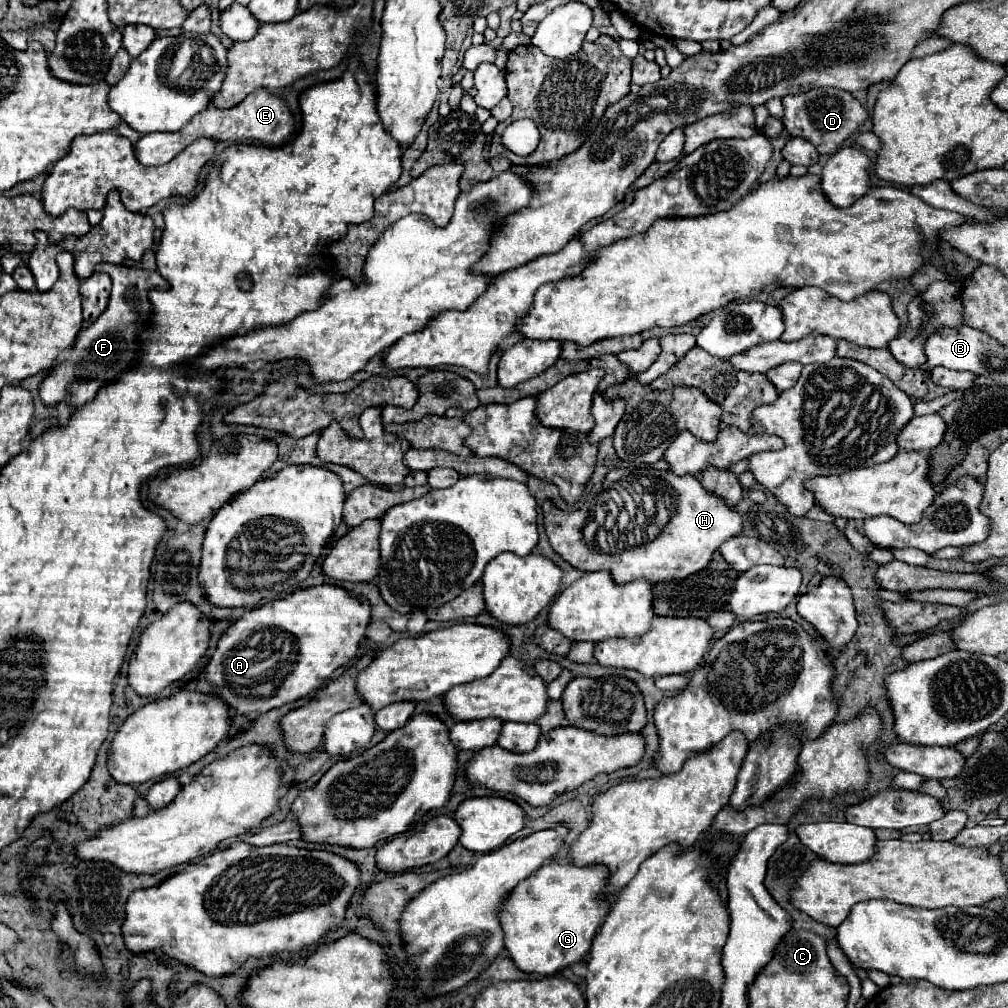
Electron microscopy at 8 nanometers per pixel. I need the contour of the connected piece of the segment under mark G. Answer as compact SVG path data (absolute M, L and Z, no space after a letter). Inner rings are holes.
M547 863L545 867L537 869L529 879L523 879L499 907L499 921L503 929L505 949L513 959L515 967L525 973L553 975L563 967L579 963L591 949L595 929L609 913L609 903L603 901L603 889L607 877L609 871L603 865L575 867L573 863Z

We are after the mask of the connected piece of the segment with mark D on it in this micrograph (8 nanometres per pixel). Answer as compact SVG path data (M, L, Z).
M821 87L801 95L783 97L783 107L785 131L791 137L803 137L813 143L819 155L833 155L841 147L841 143L853 137L857 133L857 127L867 119L867 111L861 107L861 103L851 93L835 87Z

